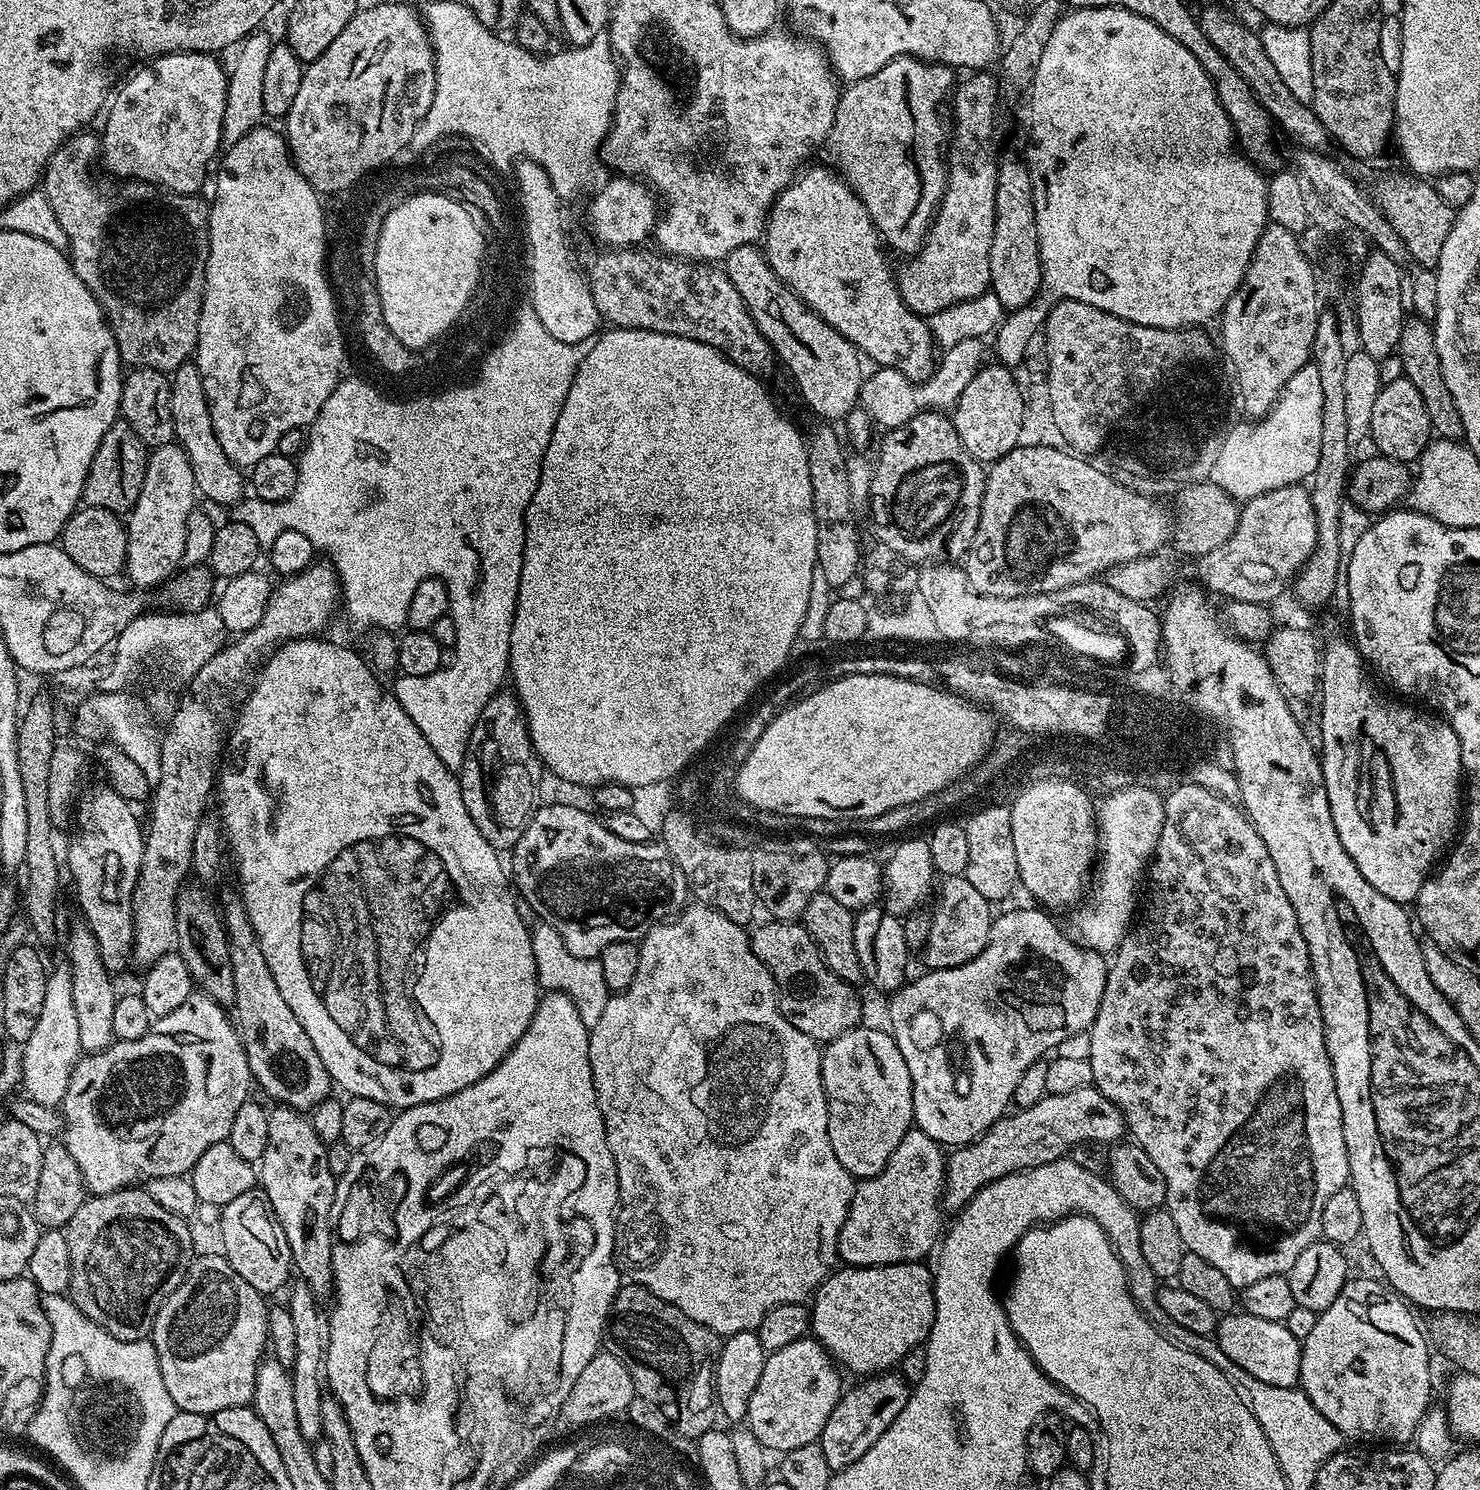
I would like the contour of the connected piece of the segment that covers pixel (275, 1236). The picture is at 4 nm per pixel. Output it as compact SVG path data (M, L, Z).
M253 1190L234 1198L234 1202L223 1205L220 1216L220 1240L224 1243L222 1255L254 1290L261 1294L276 1292L284 1283L289 1283L288 1275L293 1275L292 1255L282 1234L282 1226L270 1206L270 1198L262 1190Z

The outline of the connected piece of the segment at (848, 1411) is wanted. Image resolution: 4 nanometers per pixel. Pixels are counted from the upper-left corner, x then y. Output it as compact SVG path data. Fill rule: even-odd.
M889 1370L867 1377L863 1382L856 1382L849 1392L847 1389L841 1395L834 1410L830 1410L830 1418L826 1418L826 1426L822 1426L818 1441L822 1446L822 1454L826 1454L826 1466L830 1466L833 1474L858 1462L858 1458L862 1458L862 1454L866 1454L866 1450L870 1450L870 1446L874 1446L874 1442L886 1434L890 1422L902 1414L902 1406L906 1406L909 1391L909 1382Z

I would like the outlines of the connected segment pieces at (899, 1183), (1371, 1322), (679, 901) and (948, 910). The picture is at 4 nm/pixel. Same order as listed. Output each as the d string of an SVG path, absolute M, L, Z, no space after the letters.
M909 1128L902 1142L898 1142L898 1150L890 1154L890 1162L886 1162L883 1170L869 1180L860 1180L853 1187L850 1210L838 1234L837 1257L845 1265L853 1268L873 1268L883 1264L915 1264L928 1258L924 1256L931 1257L946 1228L945 1213L942 1211L945 1163L946 1152L940 1143L930 1138L930 1134L926 1134L921 1128Z
M1349 1279L1338 1298L1317 1315L1314 1330L1302 1341L1299 1387L1304 1389L1306 1398L1314 1402L1318 1414L1334 1422L1341 1437L1385 1440L1388 1446L1404 1446L1415 1437L1417 1426L1433 1403L1432 1368L1428 1365L1430 1344L1421 1325L1420 1328L1416 1325L1413 1309L1404 1297L1392 1291L1387 1283L1376 1280Z
M572 804L537 807L522 838L518 838L516 847L511 849L510 856L510 876L519 899L525 905L528 903L543 923L554 926L554 930L562 934L562 942L566 942L578 958L599 957L610 942L643 940L655 924L681 911L690 896L686 874L682 874L663 843L625 842L623 838L618 838L618 834L610 834L603 819L595 820L590 813Z
M950 876L943 881L944 885L939 885L940 901L936 908L931 909L932 925L930 926L930 938L928 946L923 953L924 960L929 969L933 968L953 968L962 966L978 954L986 946L990 938L992 921L994 919L993 905L982 894L978 894L978 889L970 886L970 882L963 876Z

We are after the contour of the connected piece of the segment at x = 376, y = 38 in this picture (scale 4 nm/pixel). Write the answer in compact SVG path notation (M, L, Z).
M376 4L373 8L361 7L346 22L346 30L326 46L326 50L317 58L311 61L305 67L302 86L298 86L298 95L294 97L294 106L290 106L286 123L286 137L288 142L288 151L292 153L292 163L296 169L305 176L310 182L310 186L321 194L327 192L344 192L347 188L352 188L368 171L379 170L382 162L389 158L396 158L409 147L414 130L422 122L426 110L430 108L430 102L433 101L434 86L436 85L436 53L432 50L432 42L428 38L428 29L422 19L421 13L416 12L408 4Z

